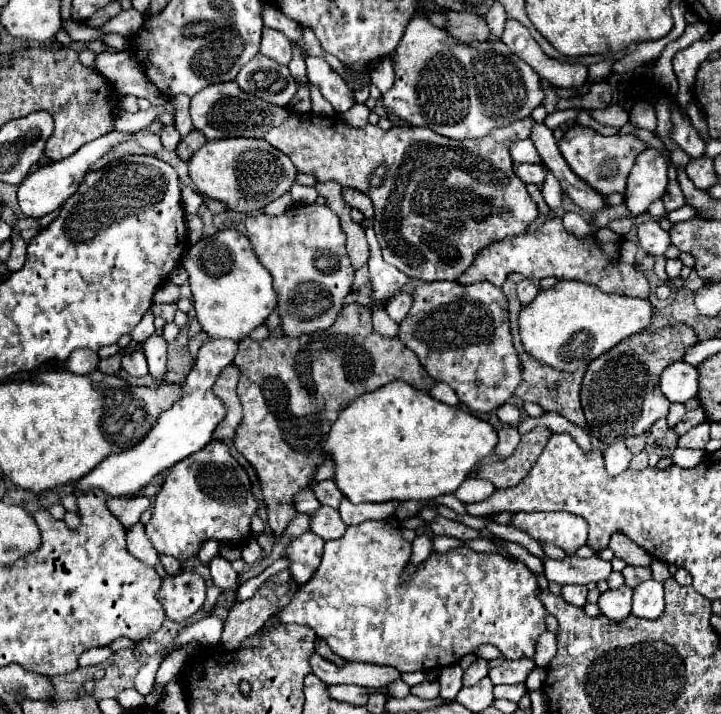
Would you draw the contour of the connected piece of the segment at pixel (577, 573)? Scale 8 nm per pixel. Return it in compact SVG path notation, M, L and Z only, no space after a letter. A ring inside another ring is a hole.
M544 556L544 576L548 580L564 584L588 584L606 580L610 574L610 562L600 560L598 556L578 558L578 556L564 556L562 560L554 560Z

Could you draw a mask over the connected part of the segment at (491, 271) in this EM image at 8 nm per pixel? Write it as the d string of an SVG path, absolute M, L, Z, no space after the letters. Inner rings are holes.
M558 216L546 220L538 230L516 234L510 238L502 238L498 242L492 242L480 254L476 254L472 266L460 274L456 282L460 284L474 284L474 282L492 282L494 286L502 286L508 278L508 274L516 272L526 276L528 280L540 280L546 276L554 276L558 280L584 280L592 282L594 286L600 286L604 292L618 292L624 296L638 296L648 298L650 296L650 282L644 276L644 272L636 270L634 256L636 256L636 244L630 240L620 242L620 252L616 260L610 260L598 246L596 234L576 238L566 232L562 226L562 220Z

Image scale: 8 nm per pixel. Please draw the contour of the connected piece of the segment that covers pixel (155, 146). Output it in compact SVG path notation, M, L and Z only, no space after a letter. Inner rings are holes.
M138 134L136 138L138 138L140 146L144 146L144 148L146 148L146 152L148 152L148 154L152 154L152 156L154 156L158 150L162 150L160 138L158 138L156 134Z

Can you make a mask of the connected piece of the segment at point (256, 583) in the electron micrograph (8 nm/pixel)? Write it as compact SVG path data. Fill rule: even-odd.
M266 568L266 570L260 572L258 576L254 576L254 578L246 580L246 582L242 582L242 584L238 586L238 590L236 590L236 600L238 600L238 602L244 602L244 600L252 598L254 592L264 584L264 580L266 580L268 576L272 576L272 570L270 570L270 568Z

